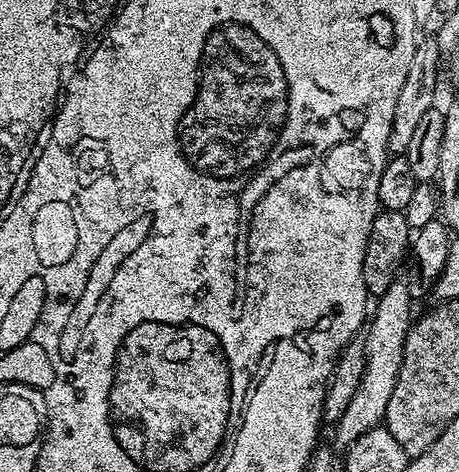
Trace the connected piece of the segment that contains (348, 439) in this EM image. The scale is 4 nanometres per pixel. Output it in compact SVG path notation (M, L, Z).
M397 278L381 294L373 304L369 323L365 328L367 338L367 365L361 378L361 386L357 386L357 394L349 402L345 414L341 414L338 424L334 425L335 440L341 446L351 445L369 430L380 427L384 423L389 397L393 394L393 386L397 386L397 374L401 374L401 362L405 354L405 338L413 323L411 316L413 301L409 294L406 279Z

